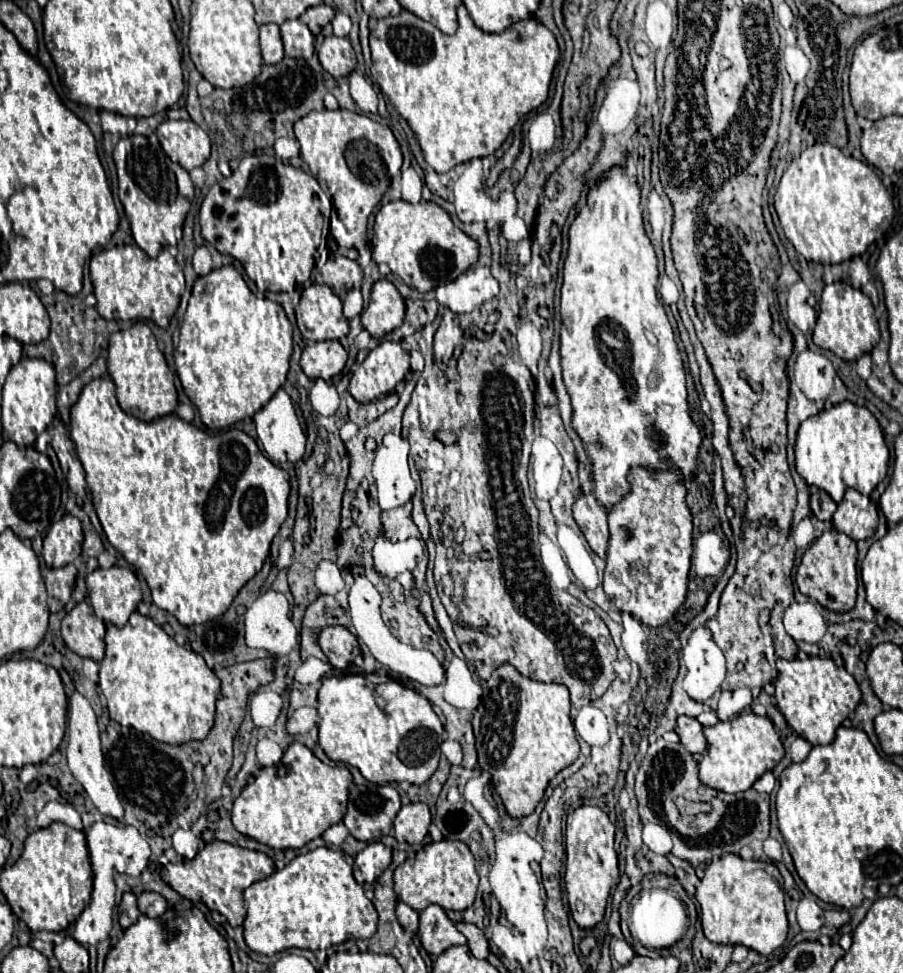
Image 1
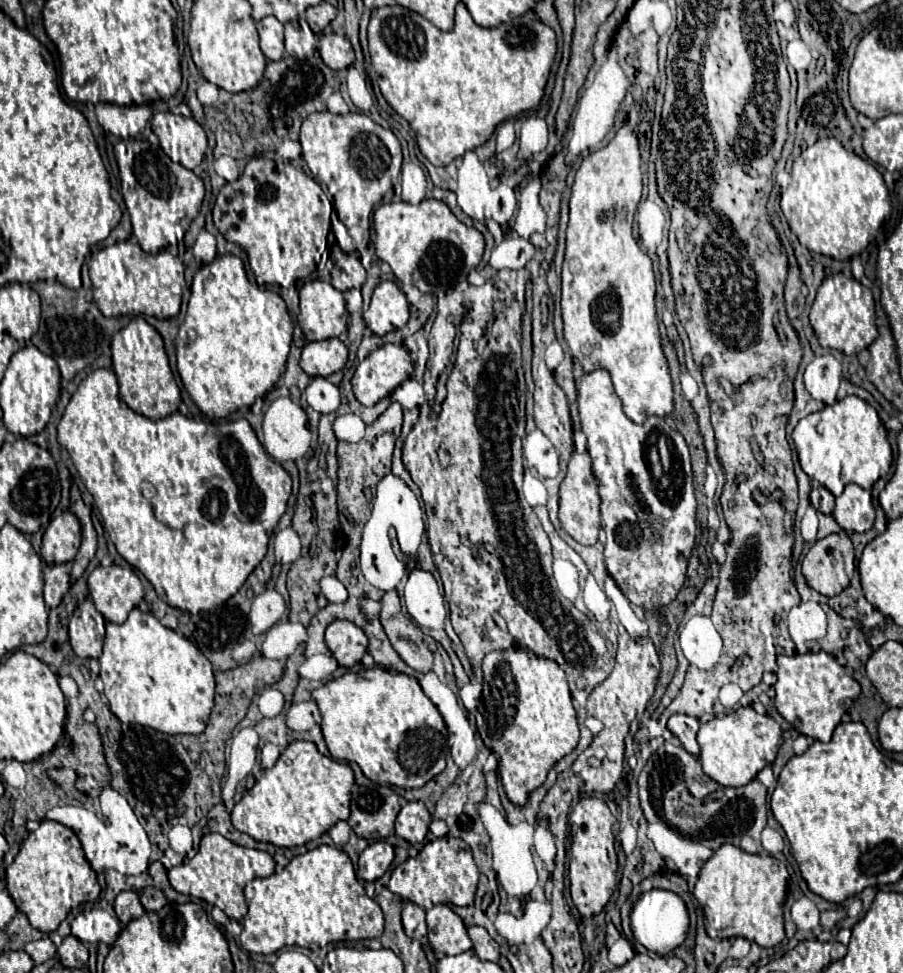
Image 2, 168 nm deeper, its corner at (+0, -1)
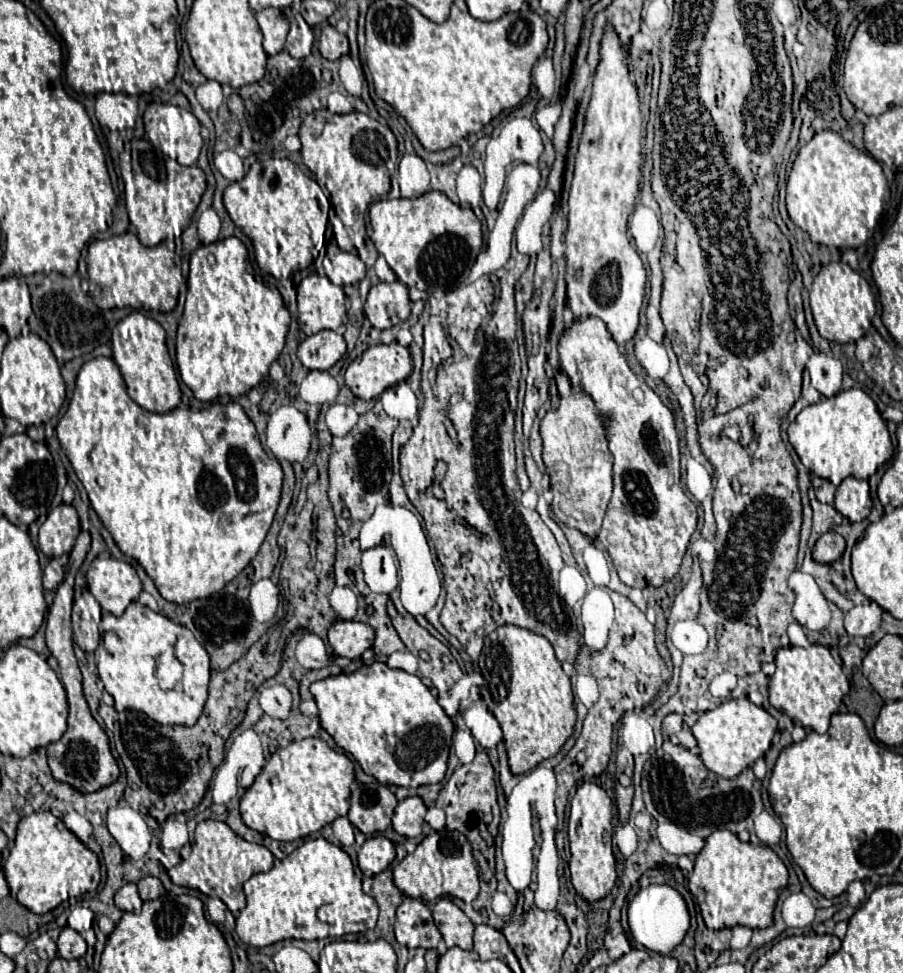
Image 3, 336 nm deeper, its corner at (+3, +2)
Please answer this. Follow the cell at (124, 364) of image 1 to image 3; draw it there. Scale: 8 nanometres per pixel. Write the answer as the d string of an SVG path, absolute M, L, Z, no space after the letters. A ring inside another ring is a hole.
M137 311L127 315L115 325L111 345L113 361L119 365L119 371L127 383L127 393L139 407L153 413L167 413L181 403L179 381L165 345L165 329L155 319Z

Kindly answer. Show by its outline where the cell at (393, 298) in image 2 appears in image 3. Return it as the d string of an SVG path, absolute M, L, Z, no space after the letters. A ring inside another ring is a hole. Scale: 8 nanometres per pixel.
M401 281L377 283L371 287L363 309L373 327L391 329L401 321L407 321L411 313L409 289Z

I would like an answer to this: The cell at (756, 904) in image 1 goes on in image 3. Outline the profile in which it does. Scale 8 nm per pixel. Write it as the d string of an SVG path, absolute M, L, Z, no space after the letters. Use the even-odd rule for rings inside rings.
M717 829L705 839L705 847L695 859L695 869L688 876L688 888L695 895L709 929L735 925L763 929L773 923L779 891L787 886L788 879L787 867L771 847L743 843L735 833Z

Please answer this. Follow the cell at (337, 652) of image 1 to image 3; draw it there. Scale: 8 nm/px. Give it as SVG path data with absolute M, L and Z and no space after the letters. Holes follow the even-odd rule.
M339 619L329 629L329 643L337 657L357 659L363 655L365 649L373 645L373 639L375 639L373 629L359 621Z

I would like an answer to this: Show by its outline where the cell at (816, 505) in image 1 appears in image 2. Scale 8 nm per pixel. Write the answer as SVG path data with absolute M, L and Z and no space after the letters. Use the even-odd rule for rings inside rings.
M818 484L812 486L810 502L812 502L812 506L814 506L818 512L822 512L822 514L826 514L826 516L830 516L832 510L834 510L834 496L832 496L824 486L818 486Z

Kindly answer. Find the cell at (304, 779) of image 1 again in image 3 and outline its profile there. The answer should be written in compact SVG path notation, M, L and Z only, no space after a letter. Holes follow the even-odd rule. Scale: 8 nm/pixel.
M309 737L293 741L269 757L251 789L245 791L241 797L241 817L251 829L277 841L307 837L337 817L347 815L353 779L351 759L329 747L323 739Z

